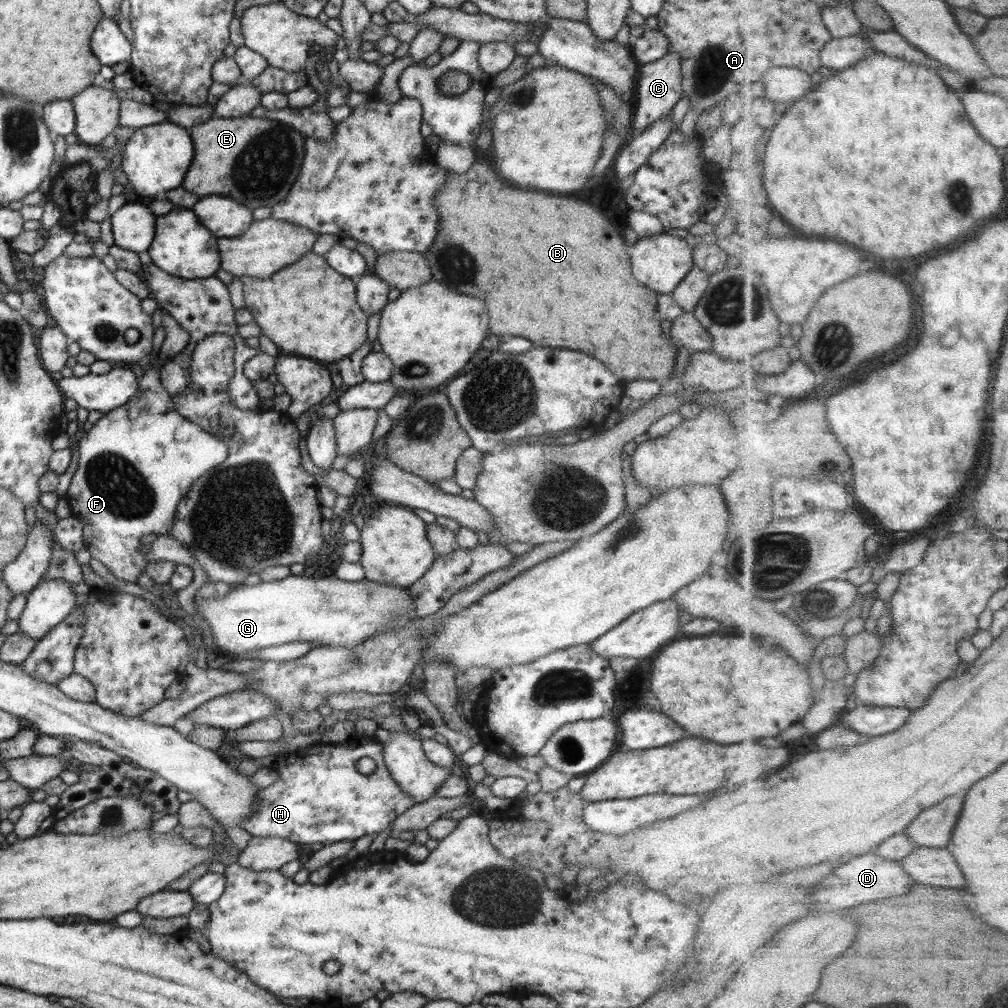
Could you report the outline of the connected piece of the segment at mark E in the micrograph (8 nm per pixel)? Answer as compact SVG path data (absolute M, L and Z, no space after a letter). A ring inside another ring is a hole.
M266 118L213 119L189 129L195 154L182 187L196 196L228 196L252 211L284 200L299 178L305 136L289 125Z

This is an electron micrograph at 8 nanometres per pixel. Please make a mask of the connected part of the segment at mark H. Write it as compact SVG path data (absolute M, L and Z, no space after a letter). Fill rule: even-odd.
M358 736L341 743L322 743L312 746L312 750L278 754L273 768L278 772L278 780L272 785L258 792L258 812L252 814L242 828L253 837L271 836L295 843L313 844L321 842L323 845L340 841L356 841L362 836L374 835L376 832L386 830L397 816L404 814L416 804L412 796L408 796L400 786L394 782L390 771L384 762L384 745L374 738ZM364 756L373 758L376 769L371 774L362 774L356 767L356 762Z

